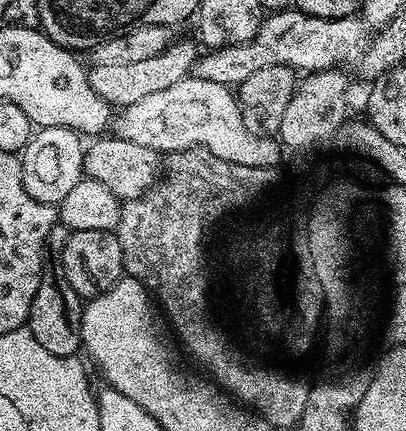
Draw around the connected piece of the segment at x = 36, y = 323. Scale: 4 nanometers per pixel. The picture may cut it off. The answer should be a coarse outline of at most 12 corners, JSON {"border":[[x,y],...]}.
{"border":[[68,227],[50,230],[26,325],[42,350],[76,356],[82,300],[57,263]]}

